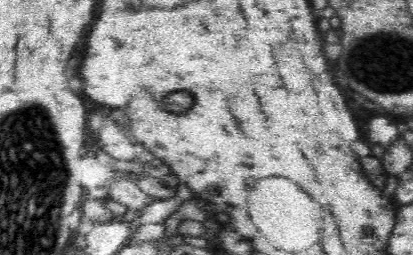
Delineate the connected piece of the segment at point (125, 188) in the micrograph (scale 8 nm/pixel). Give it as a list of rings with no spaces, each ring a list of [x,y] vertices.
[[[124,173],[119,178],[114,179],[108,192],[108,198],[127,206],[128,210],[137,210],[137,212],[141,212],[152,200],[139,188],[134,175],[129,173]]]

